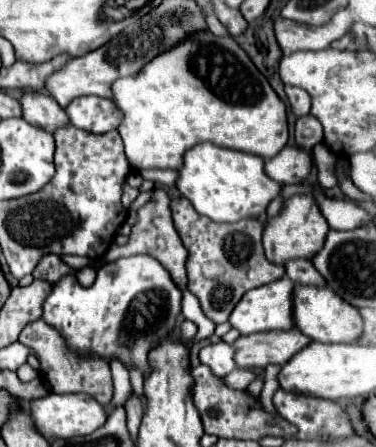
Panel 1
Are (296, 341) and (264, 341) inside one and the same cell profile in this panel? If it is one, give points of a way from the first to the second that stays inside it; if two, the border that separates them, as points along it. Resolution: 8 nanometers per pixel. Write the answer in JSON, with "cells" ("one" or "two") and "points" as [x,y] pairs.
{"cells":"one","points":[[280,340]]}

